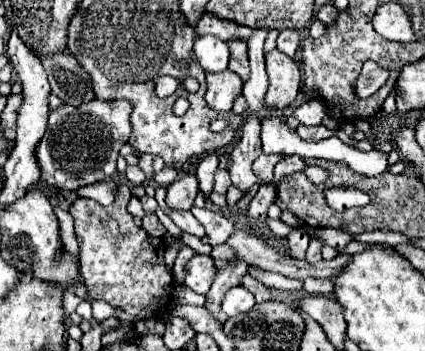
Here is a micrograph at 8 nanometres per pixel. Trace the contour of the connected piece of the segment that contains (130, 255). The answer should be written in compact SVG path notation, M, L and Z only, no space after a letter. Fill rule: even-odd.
M118 183L116 199L108 207L92 199L76 199L70 205L68 211L74 217L74 231L80 247L80 273L92 301L100 299L112 307L156 305L156 313L162 315L172 297L172 273L164 265L166 243L134 225L126 209L130 197L130 187ZM156 297L162 301L158 303Z

